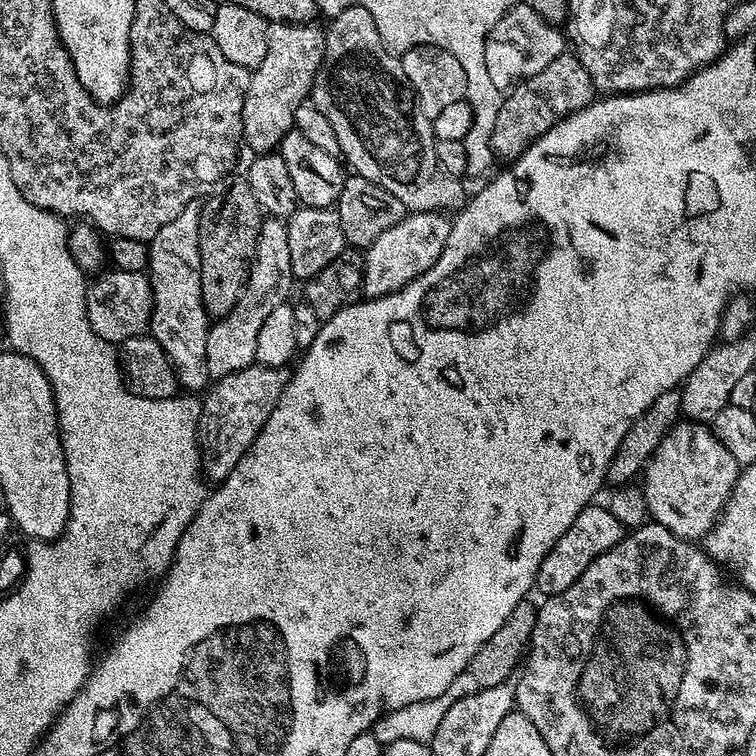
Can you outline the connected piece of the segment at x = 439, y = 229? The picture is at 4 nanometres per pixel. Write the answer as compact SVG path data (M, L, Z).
M408 212L404 220L390 226L386 234L378 234L378 238L374 238L372 245L363 253L363 295L369 300L382 298L386 294L402 290L402 286L426 274L426 270L430 270L430 266L438 262L438 254L442 254L451 229L452 220L445 213Z

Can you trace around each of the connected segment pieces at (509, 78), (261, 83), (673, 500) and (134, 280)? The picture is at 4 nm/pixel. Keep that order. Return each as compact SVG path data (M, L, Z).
M517 2L495 26L486 42L486 74L501 90L511 89L520 81L546 70L554 58L566 50L564 36L555 24L546 22L527 2Z
M309 22L307 24L272 24L268 29L268 37L270 38L270 46L266 46L266 58L262 58L262 66L251 69L248 78L248 89L246 90L246 102L242 106L242 126L244 127L244 135L242 137L243 143L248 144L253 149L251 150L256 154L268 154L273 150L279 149L282 138L287 132L293 131L296 122L296 111L298 106L305 103L309 99L312 91L312 83L316 81L317 74L320 73L322 66L322 58L324 57L324 33L323 27L319 28L316 22Z
M677 422L668 431L668 436L662 438L651 460L644 465L642 487L649 517L655 523L666 526L666 530L670 530L675 536L682 536L693 542L699 541L716 525L716 519L719 518L728 495L732 493L736 479L740 477L740 469L741 465L730 454L730 450L726 450L726 446L718 442L707 423Z
M108 270L105 276L97 275L96 281L88 284L88 297L86 298L86 314L90 326L98 338L107 340L113 346L123 345L126 338L143 336L149 331L152 323L152 281L144 272L117 272Z

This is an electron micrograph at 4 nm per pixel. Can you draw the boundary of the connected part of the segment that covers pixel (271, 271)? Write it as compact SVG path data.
M280 218L265 219L260 225L260 233L256 239L256 254L239 302L208 329L206 370L209 377L219 378L226 374L234 374L253 364L262 325L276 307L289 303L288 295L292 292L292 284L294 285L294 277L290 270L288 225Z

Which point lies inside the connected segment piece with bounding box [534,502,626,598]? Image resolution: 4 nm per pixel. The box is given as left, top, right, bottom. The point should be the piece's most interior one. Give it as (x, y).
(594, 531)

